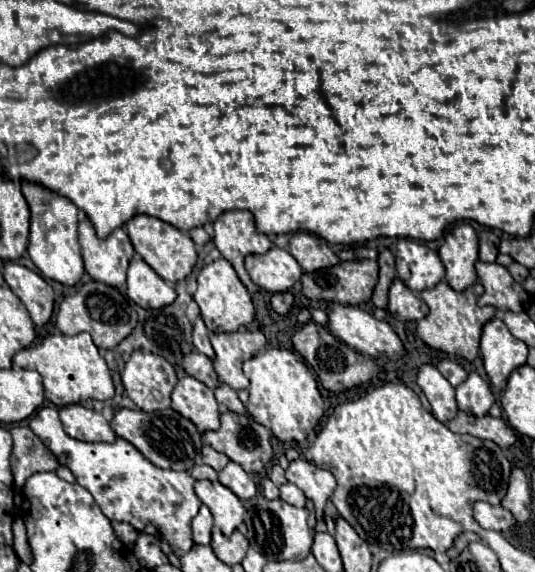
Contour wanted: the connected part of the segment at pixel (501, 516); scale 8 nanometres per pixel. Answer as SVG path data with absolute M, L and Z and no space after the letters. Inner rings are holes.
M476 502L474 504L474 520L482 528L496 530L496 532L508 532L516 524L514 516L508 510L504 510L502 506L492 506L488 502Z

